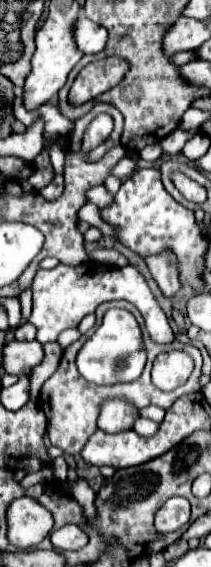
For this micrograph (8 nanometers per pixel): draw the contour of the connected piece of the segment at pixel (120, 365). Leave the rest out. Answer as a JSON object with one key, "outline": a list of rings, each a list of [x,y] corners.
{"outline":[[[108,309],[102,319],[102,325],[80,349],[76,357],[76,367],[86,381],[96,383],[100,387],[110,387],[110,385],[134,381],[142,374],[146,361],[147,354],[142,343],[142,331],[134,315],[126,309]]]}

